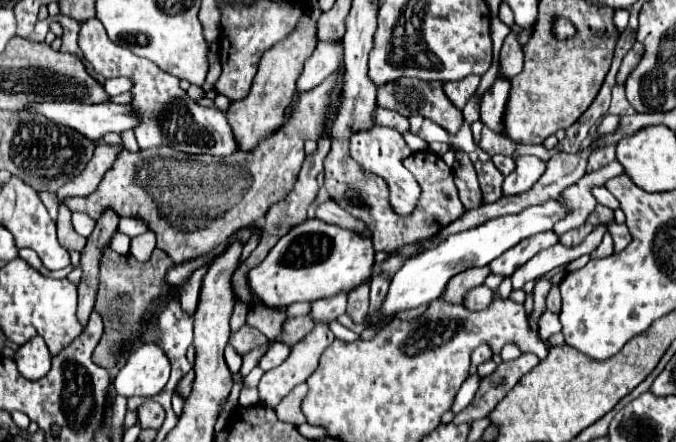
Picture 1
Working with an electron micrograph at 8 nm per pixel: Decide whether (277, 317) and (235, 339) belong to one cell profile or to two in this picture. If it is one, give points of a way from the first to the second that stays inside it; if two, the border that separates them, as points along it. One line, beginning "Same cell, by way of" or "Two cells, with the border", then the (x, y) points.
Two cells, with the border (247, 323), (250, 326), (252, 326), (252, 328), (255, 328), (256, 330), (263, 332), (268, 337), (269, 341)

